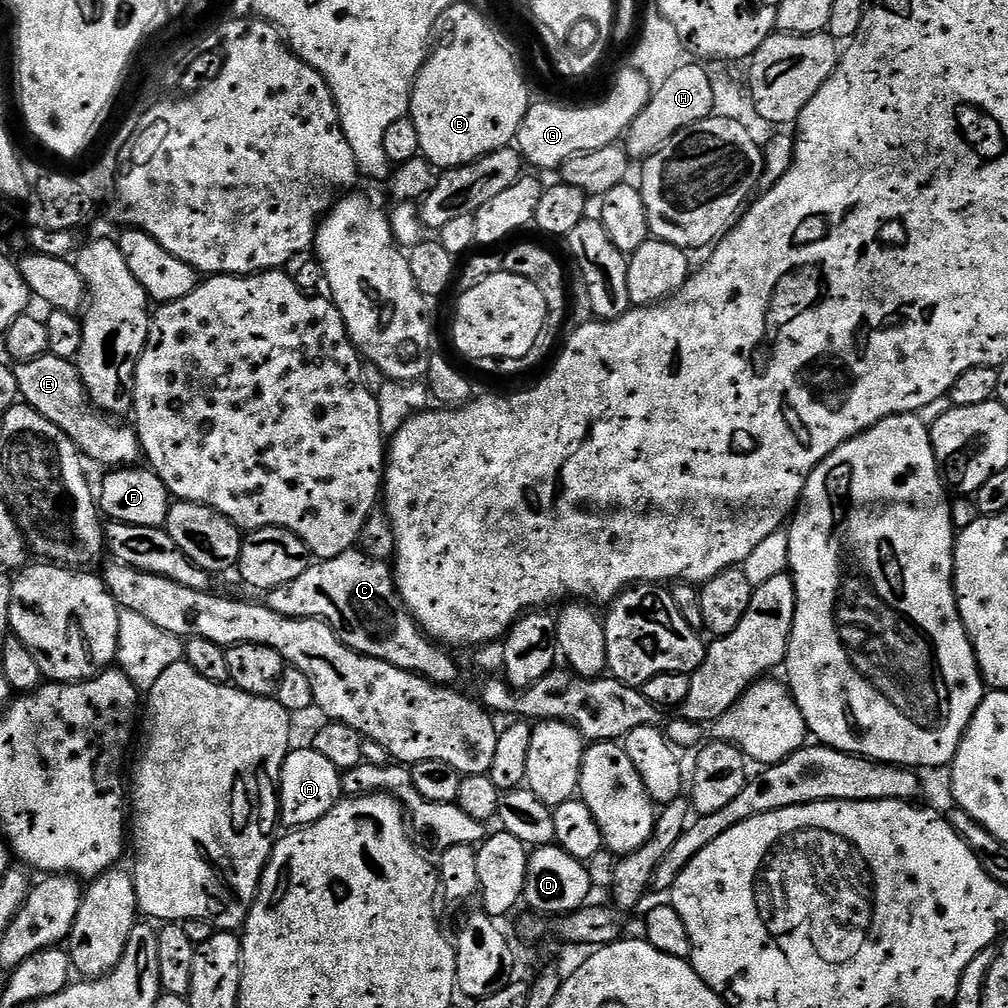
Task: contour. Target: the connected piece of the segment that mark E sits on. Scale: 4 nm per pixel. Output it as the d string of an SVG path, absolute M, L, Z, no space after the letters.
M49 354L16 364L15 370L20 400L38 410L42 418L50 418L50 422L63 430L89 461L112 464L108 466L132 466L141 459L140 439L136 436L135 427L119 428L111 424L116 422L88 399L84 383L80 381L80 371L73 361Z

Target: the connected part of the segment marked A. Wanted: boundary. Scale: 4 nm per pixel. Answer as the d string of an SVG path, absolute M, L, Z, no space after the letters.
M311 746L293 747L280 768L278 781L279 819L282 821L283 827L288 830L295 830L321 820L342 799L341 775L340 769L334 766L334 762L322 758L322 754L315 752Z

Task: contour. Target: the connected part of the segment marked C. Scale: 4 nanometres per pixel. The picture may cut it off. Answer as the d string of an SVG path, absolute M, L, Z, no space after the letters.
M363 550L313 562L306 574L298 574L294 582L286 582L286 586L267 593L266 603L270 610L278 610L283 616L326 622L336 637L356 652L390 662L434 684L452 686L460 676L459 666L452 661L453 653L429 640L412 619L396 589L393 565L368 556Z

